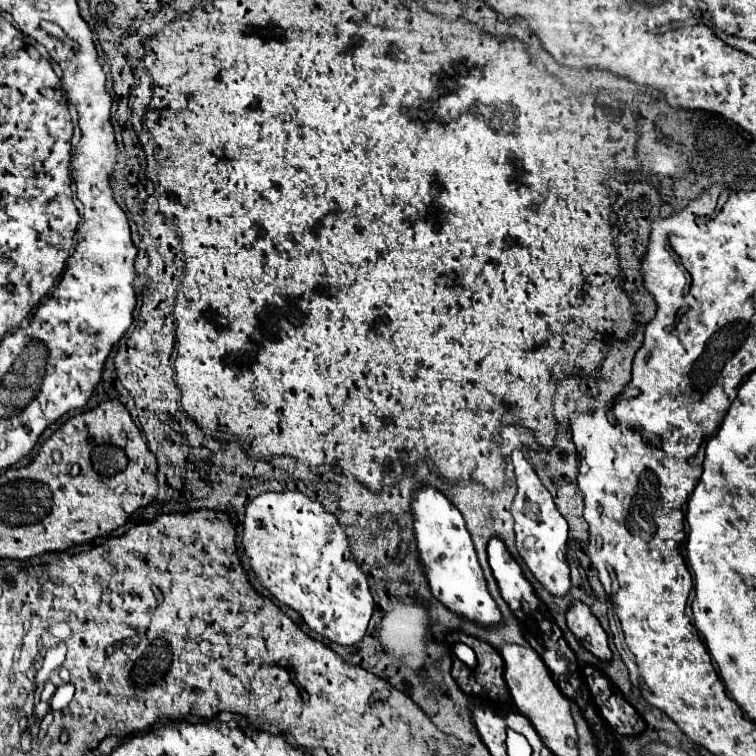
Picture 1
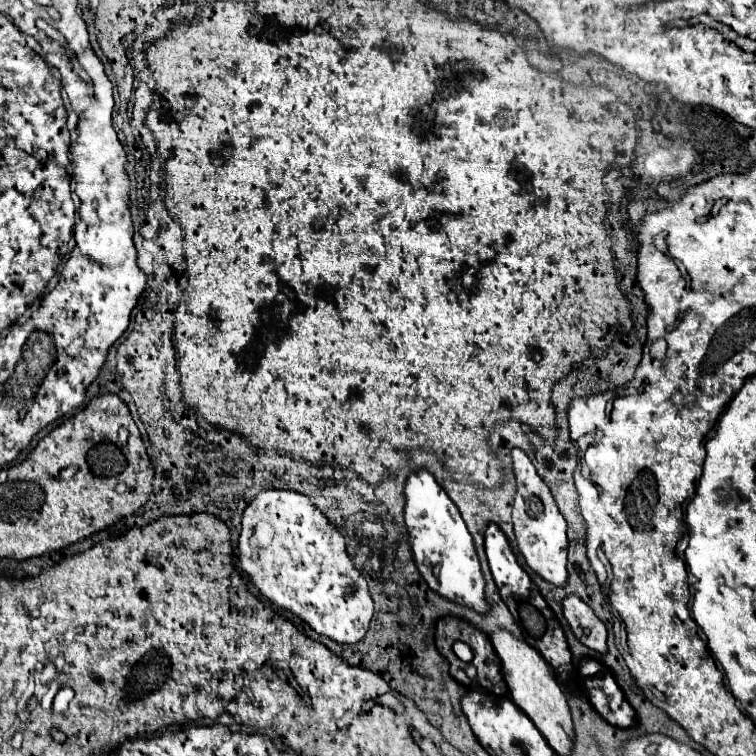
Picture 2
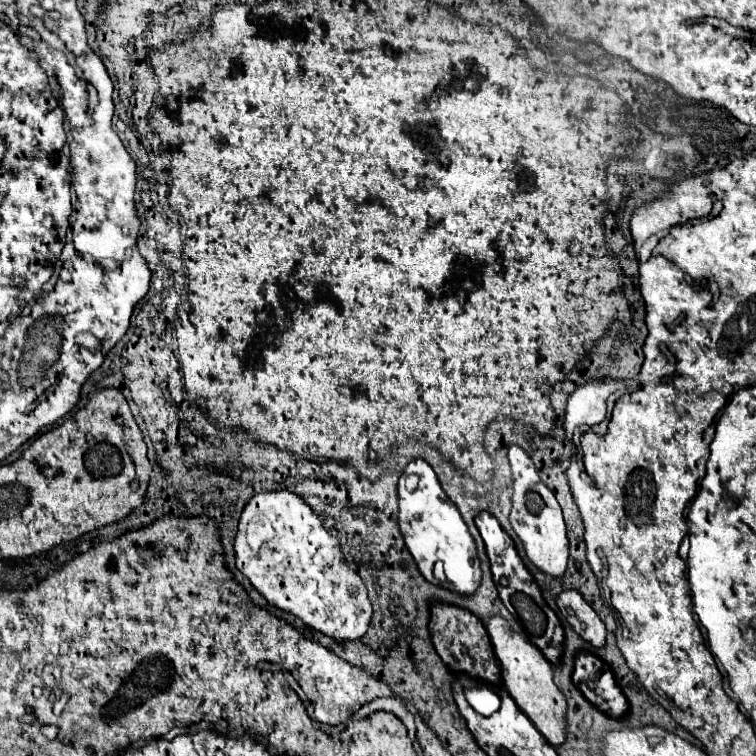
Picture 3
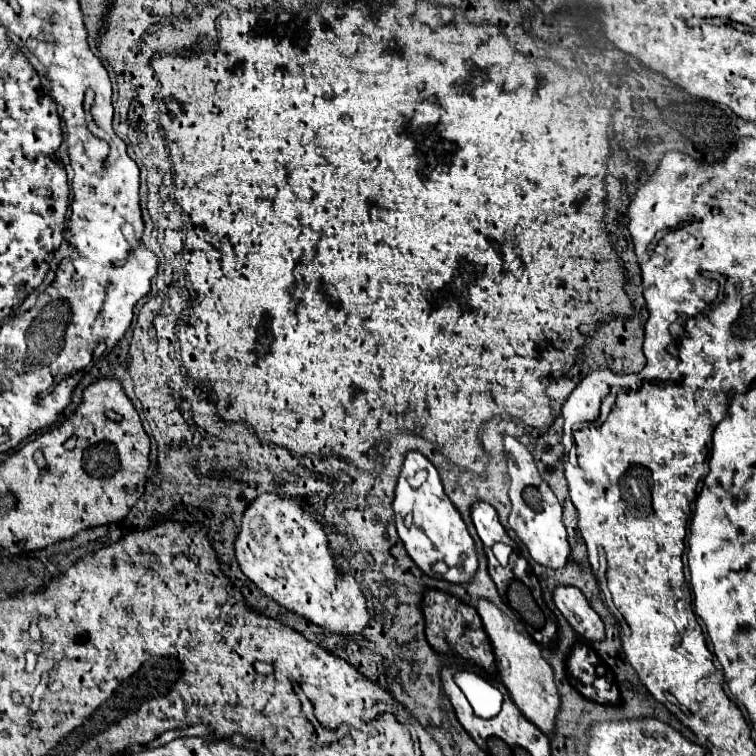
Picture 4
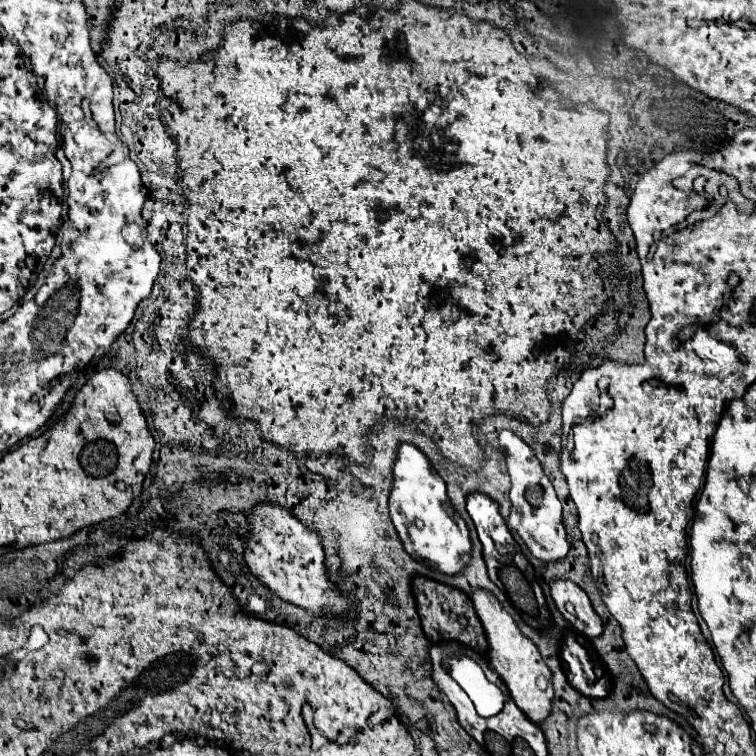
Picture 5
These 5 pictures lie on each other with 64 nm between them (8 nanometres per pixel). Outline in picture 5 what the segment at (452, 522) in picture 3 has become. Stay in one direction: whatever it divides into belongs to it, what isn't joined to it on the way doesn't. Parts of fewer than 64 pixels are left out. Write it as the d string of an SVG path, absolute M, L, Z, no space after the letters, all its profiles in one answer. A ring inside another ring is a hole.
M398 444L392 466L392 480L388 510L406 552L418 560L434 564L444 574L462 572L470 560L468 526L452 508L446 496L444 480L436 474L432 464L414 444Z

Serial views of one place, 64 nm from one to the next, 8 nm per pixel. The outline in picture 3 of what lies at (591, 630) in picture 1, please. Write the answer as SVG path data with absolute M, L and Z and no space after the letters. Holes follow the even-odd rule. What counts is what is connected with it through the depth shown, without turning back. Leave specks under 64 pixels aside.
M564 590L558 594L556 604L576 634L580 634L586 642L590 642L596 648L604 646L604 640L606 640L604 622L590 608L590 604L582 598L580 592Z

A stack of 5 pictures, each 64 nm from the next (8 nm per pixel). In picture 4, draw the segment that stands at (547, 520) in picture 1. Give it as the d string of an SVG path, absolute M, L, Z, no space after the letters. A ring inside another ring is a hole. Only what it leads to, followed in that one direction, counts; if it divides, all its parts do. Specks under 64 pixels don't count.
M504 436L504 448L508 456L508 474L512 478L510 486L510 500L512 500L512 512L510 512L510 528L518 534L518 538L526 544L530 556L548 568L562 568L568 560L570 546L566 540L566 528L562 524L562 506L550 486L542 480L534 456L528 452L528 448L512 438Z

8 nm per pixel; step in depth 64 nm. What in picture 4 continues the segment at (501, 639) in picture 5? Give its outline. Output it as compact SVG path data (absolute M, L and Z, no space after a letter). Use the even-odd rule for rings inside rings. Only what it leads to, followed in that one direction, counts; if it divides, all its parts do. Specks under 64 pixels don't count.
M480 598L478 606L476 606L484 630L492 642L492 652L496 658L496 672L498 678L504 682L504 686L508 688L514 704L520 708L520 712L532 722L536 724L544 734L552 734L554 730L554 716L558 712L558 690L554 686L554 674L550 664L542 658L540 646L524 634L518 634L514 628L514 622L500 612L488 598Z

